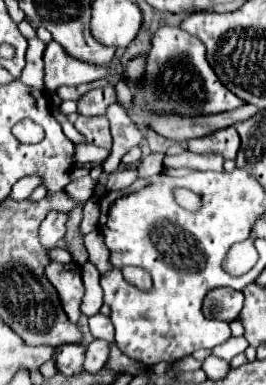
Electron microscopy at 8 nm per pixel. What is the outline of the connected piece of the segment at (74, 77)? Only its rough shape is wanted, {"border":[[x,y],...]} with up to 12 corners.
{"border":[[51,41],[43,53],[45,89],[109,75],[107,65],[75,59]]}

